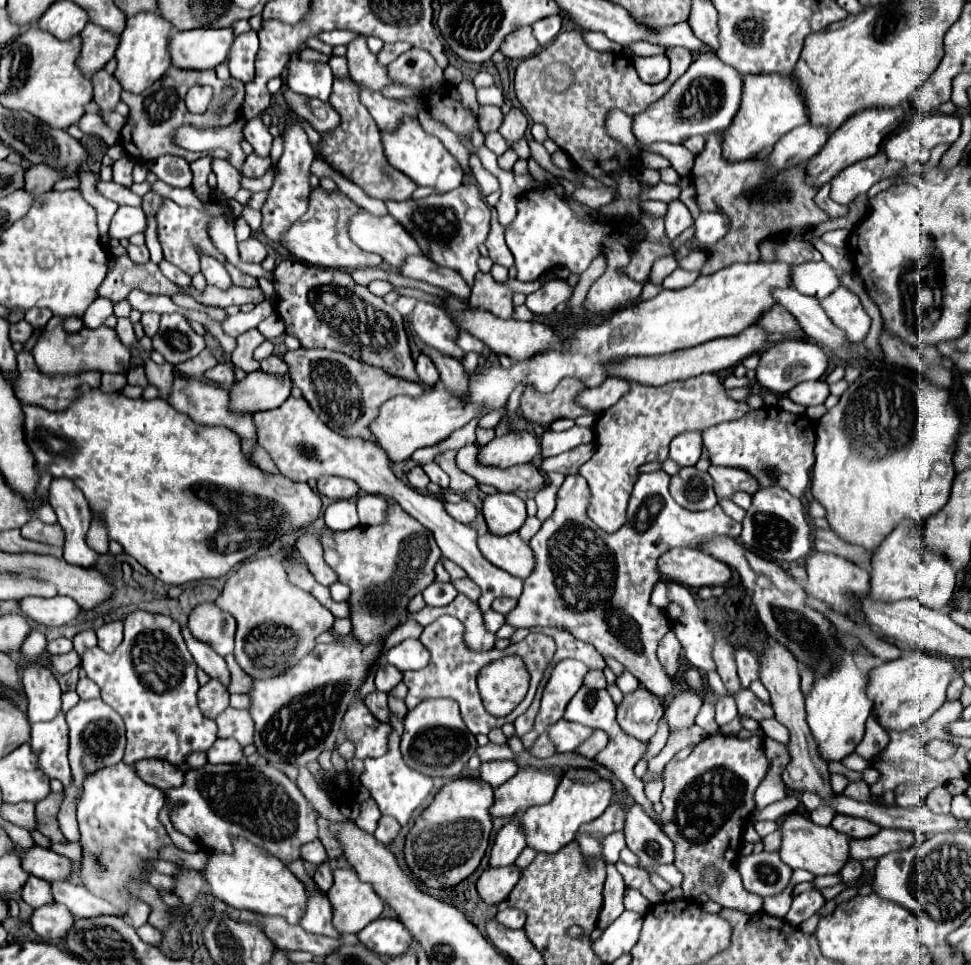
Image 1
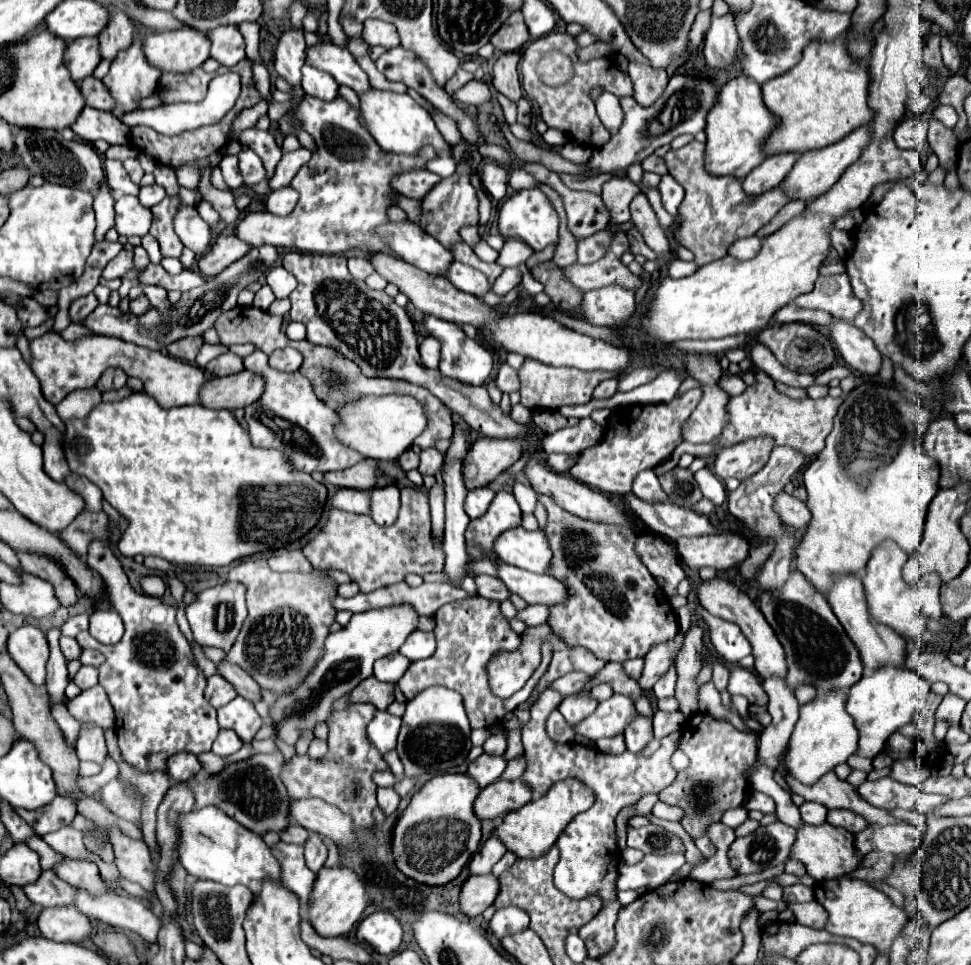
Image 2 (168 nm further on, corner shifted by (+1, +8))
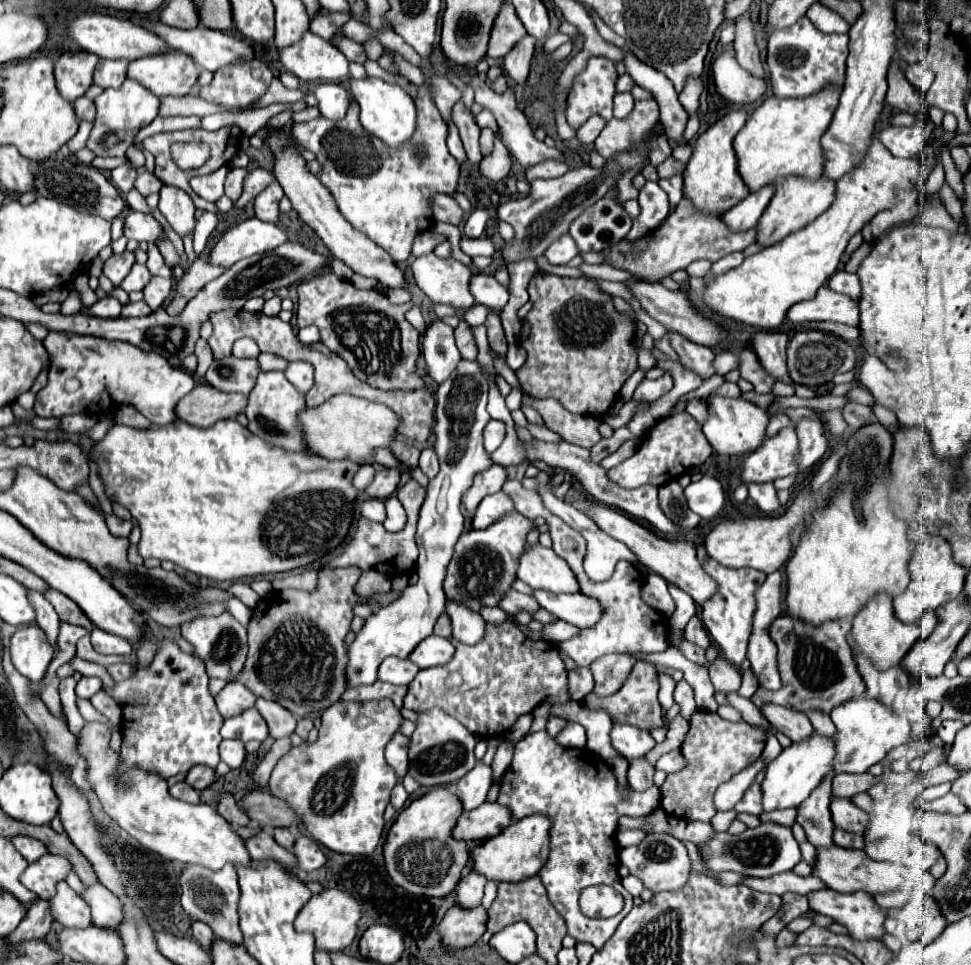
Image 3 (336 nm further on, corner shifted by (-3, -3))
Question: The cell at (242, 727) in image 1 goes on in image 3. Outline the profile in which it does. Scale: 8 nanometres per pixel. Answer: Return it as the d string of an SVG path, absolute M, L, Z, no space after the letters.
M250 707L244 713L226 719L220 729L220 735L224 739L238 739L242 743L248 743L248 741L262 743L268 737L268 727L262 715L256 711L256 707Z

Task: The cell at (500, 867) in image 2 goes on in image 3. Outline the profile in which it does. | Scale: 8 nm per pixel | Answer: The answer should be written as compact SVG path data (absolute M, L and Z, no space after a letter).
M488 881L486 889L484 889L484 899L482 899L482 907L490 907L492 901L496 899L496 891L498 891L498 881Z

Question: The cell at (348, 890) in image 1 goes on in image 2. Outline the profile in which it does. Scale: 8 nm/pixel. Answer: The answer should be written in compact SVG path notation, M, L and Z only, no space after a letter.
M322 868L316 874L316 884L312 886L312 900L308 900L306 916L308 922L316 928L322 936L346 936L352 926L362 918L362 912L366 908L366 890L360 878L350 868Z

